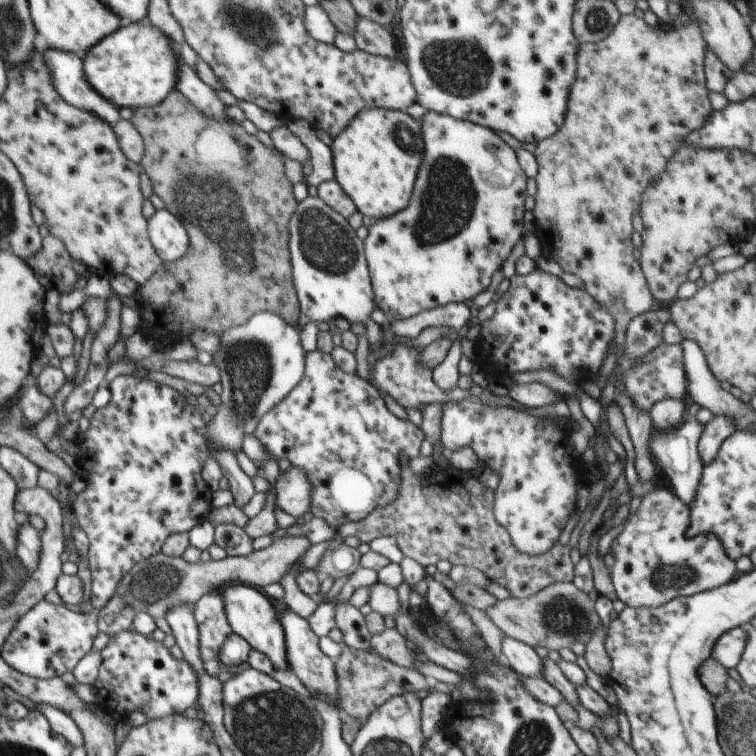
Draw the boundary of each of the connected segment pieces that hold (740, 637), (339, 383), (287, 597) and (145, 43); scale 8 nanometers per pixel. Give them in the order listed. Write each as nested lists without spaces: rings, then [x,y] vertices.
[[[742,627],[734,628],[718,638],[714,648],[712,648],[711,657],[726,669],[736,669],[742,659],[746,640],[748,640],[746,630]]]
[[[314,350],[305,354],[305,372],[300,383],[274,408],[270,409],[258,422],[258,426],[254,428],[253,434],[260,444],[266,448],[268,452],[268,460],[274,459],[278,462],[281,459],[287,459],[292,468],[302,468],[308,476],[308,482],[310,482],[310,509],[309,511],[314,514],[314,517],[324,520],[329,526],[338,530],[340,526],[347,524],[348,522],[357,522],[363,520],[378,506],[388,506],[390,502],[397,501],[398,488],[400,488],[400,456],[404,454],[409,460],[413,457],[418,457],[420,453],[420,446],[422,441],[425,440],[425,429],[415,426],[410,420],[400,420],[396,418],[392,412],[388,411],[383,396],[378,394],[378,390],[372,386],[368,381],[362,380],[356,374],[346,374],[332,359],[330,353],[324,353],[320,350]]]
[[[300,558],[292,564],[288,573],[282,576],[280,584],[284,588],[284,603],[298,617],[307,620],[317,610],[318,601],[316,598],[307,596],[302,590],[299,590],[296,578],[302,568],[302,558]]]
[[[146,20],[124,23],[93,46],[82,60],[88,82],[119,107],[135,110],[156,106],[176,90],[179,58],[165,32]]]

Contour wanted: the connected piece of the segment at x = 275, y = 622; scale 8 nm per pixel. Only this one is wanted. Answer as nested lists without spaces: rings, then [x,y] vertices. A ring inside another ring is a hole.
[[[247,584],[226,586],[218,593],[224,600],[224,610],[231,630],[244,638],[250,644],[251,649],[264,654],[272,662],[275,672],[290,670],[288,656],[286,656],[285,633],[282,624],[280,624],[280,619],[276,616],[276,610],[268,600],[267,595],[261,589]]]

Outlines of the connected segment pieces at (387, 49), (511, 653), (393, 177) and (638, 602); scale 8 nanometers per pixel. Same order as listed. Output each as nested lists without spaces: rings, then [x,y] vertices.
[[[360,17],[353,37],[358,49],[371,55],[396,59],[396,46],[392,33],[381,24]]]
[[[506,635],[502,640],[501,652],[502,660],[520,676],[542,677],[542,659],[533,647]]]
[[[368,109],[358,113],[338,136],[334,136],[330,145],[335,181],[350,196],[356,209],[376,220],[393,216],[404,210],[410,203],[416,174],[424,156],[421,124],[407,112],[388,109]]]
[[[653,490],[644,496],[636,513],[626,521],[610,546],[615,559],[610,574],[612,586],[626,606],[657,608],[678,596],[719,588],[739,574],[718,536],[708,532],[689,535],[689,507],[670,490]]]

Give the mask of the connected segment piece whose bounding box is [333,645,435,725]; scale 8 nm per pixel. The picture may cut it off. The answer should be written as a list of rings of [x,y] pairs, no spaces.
[[[342,645],[339,658],[334,661],[336,672],[336,684],[338,684],[338,705],[341,713],[348,714],[350,718],[358,720],[363,725],[368,717],[378,709],[378,706],[404,692],[422,693],[433,692],[434,682],[426,679],[418,670],[400,667],[392,662],[381,658],[372,651],[352,650]]]

